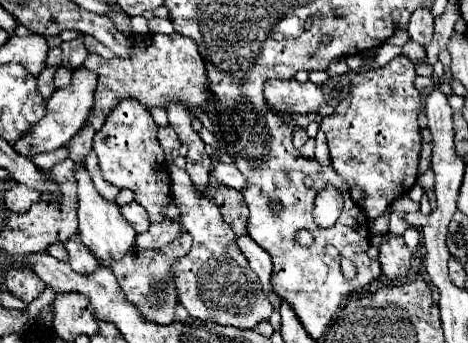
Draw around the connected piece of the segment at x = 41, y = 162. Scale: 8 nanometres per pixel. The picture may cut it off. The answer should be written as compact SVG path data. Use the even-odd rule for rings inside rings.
M60 147L56 151L50 151L50 153L42 153L42 155L34 155L32 163L40 169L40 171L48 171L50 167L54 167L56 163L64 161L68 157L68 149L66 147Z

